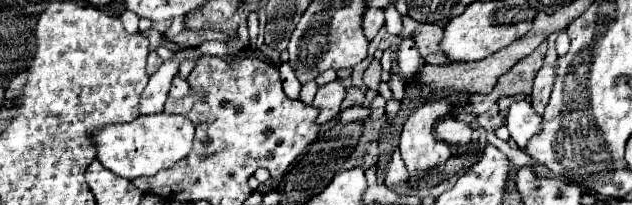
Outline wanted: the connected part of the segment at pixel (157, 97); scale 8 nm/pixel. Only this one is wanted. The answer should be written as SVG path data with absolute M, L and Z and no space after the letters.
M183 49L177 51L173 55L173 59L165 61L159 71L155 75L151 75L147 87L141 93L141 101L139 101L139 115L155 115L155 113L163 113L163 105L165 99L169 95L171 89L171 81L179 71L179 63L187 57L193 57L197 49Z

